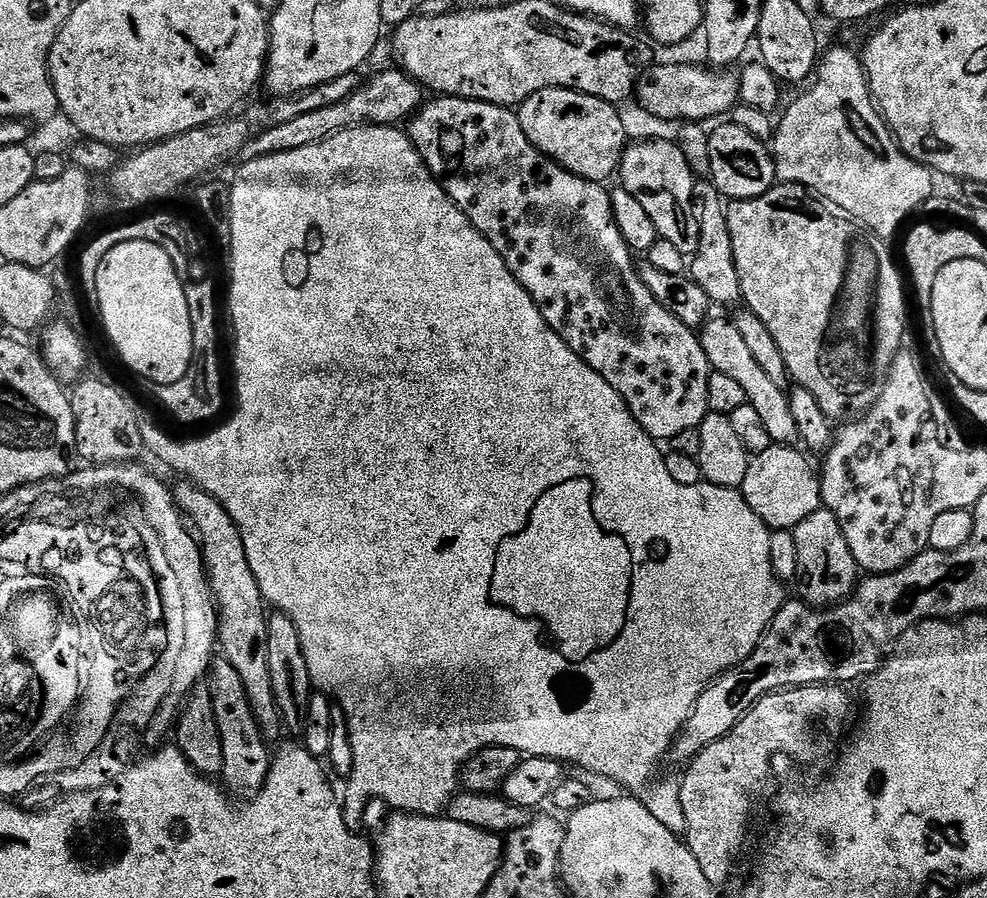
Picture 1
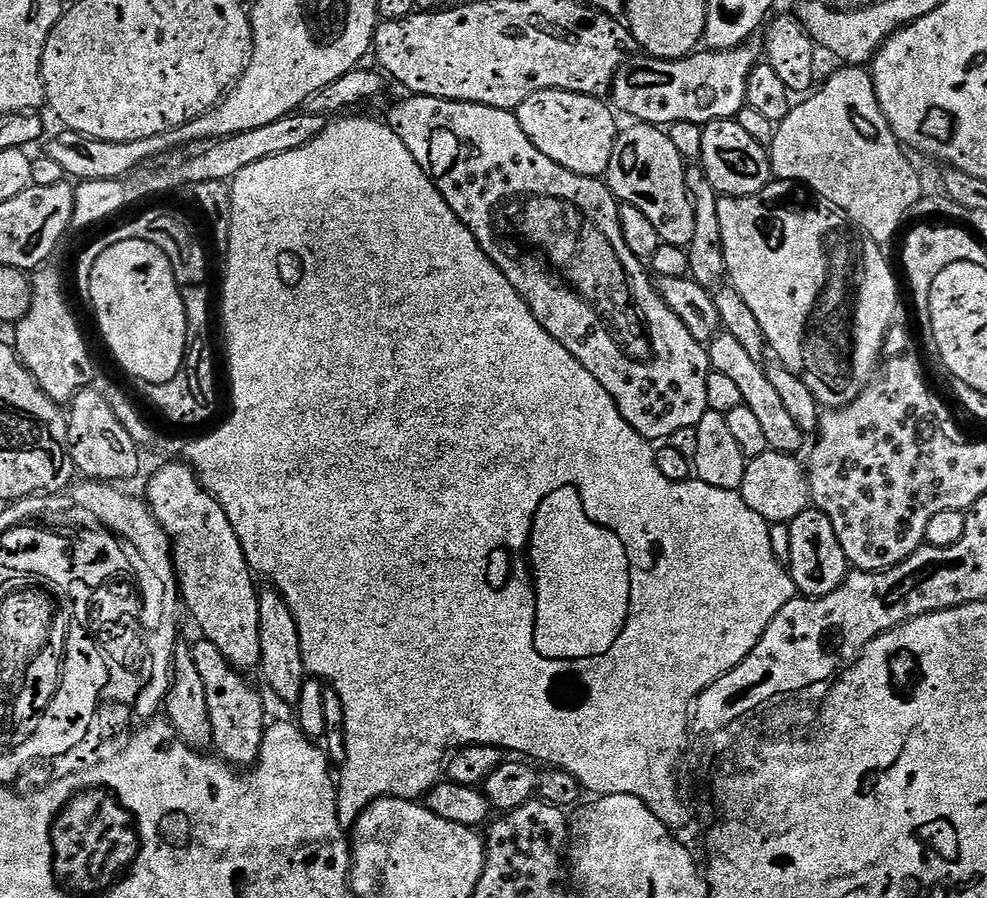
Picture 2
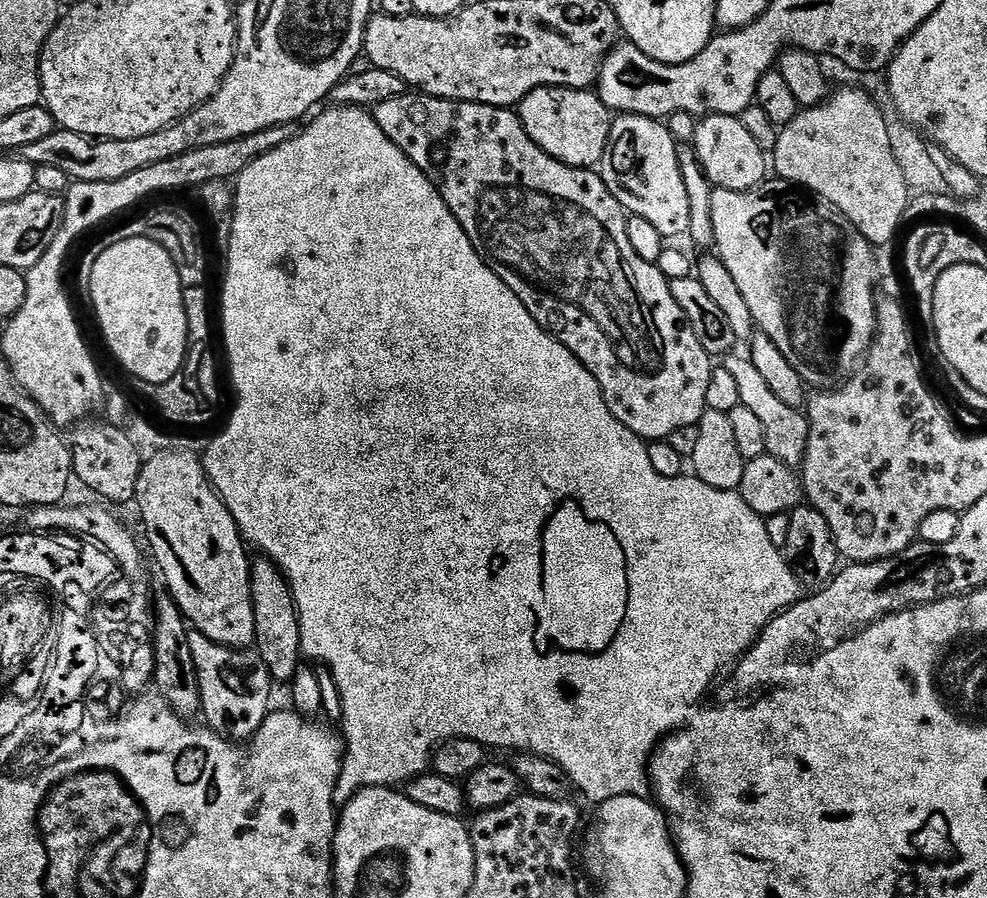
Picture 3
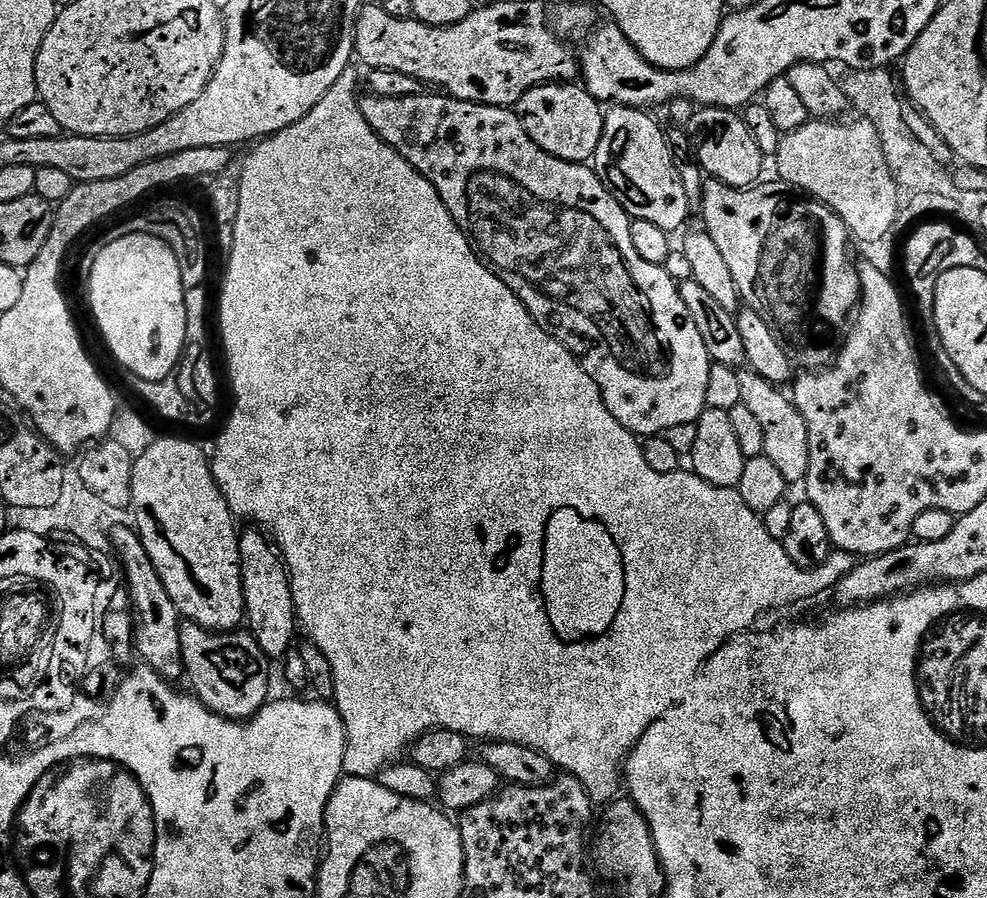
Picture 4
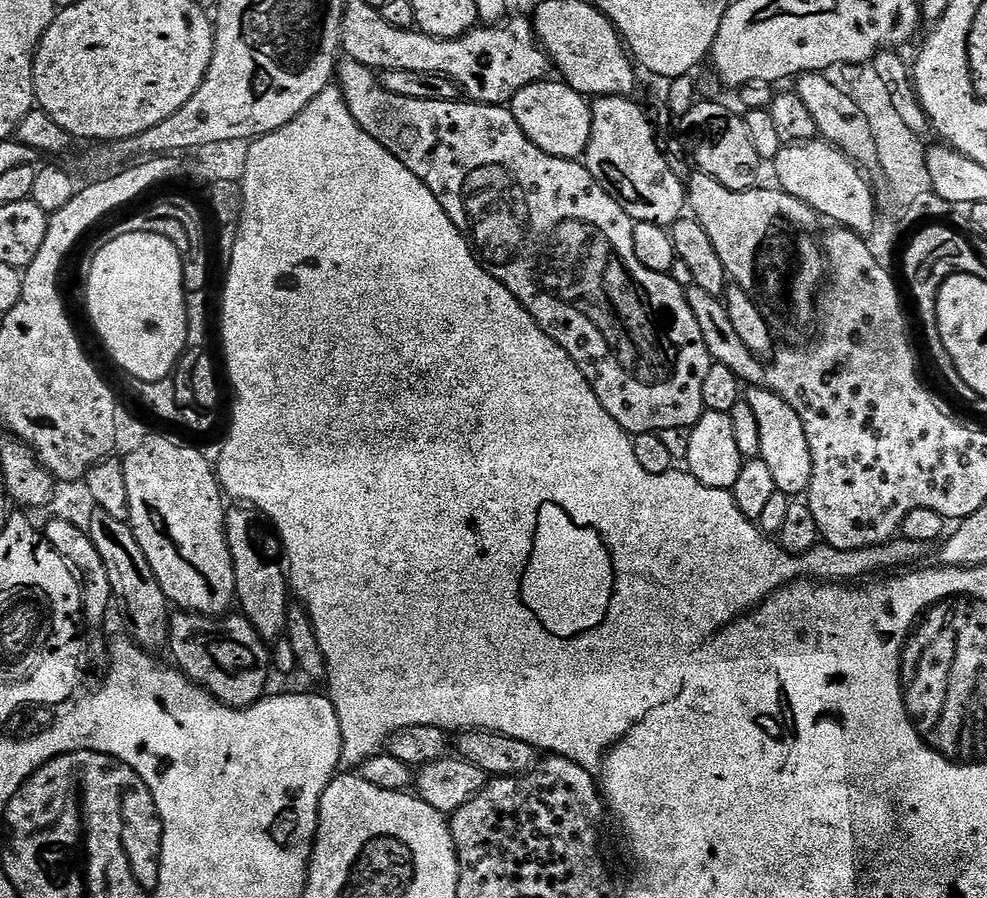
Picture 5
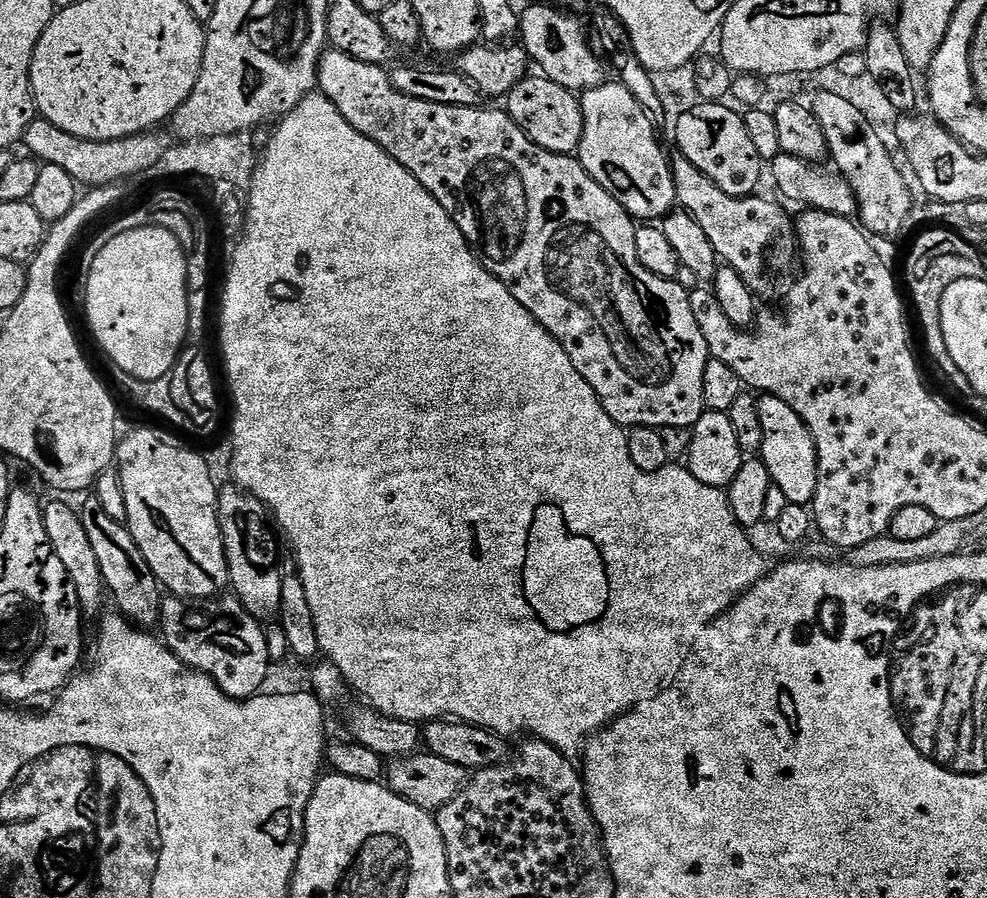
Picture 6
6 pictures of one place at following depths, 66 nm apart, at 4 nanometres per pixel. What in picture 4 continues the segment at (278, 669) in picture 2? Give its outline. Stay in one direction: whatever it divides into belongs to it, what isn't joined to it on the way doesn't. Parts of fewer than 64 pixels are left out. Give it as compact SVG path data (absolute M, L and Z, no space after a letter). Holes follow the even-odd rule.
M248 526L248 529L240 532L240 569L247 631L251 632L269 661L283 661L284 655L293 651L292 639L295 638L296 632L298 636L292 582L288 579L288 567L284 565L280 549L259 527Z

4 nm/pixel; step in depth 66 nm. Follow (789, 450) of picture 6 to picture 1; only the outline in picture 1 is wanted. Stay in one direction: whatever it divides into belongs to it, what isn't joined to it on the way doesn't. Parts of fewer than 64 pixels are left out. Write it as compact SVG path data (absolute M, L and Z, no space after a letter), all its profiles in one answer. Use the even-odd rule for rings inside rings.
M709 319L704 327L699 329L700 345L708 359L708 367L712 372L727 374L734 378L742 390L746 390L747 404L754 406L766 426L767 432L773 444L792 446L799 441L797 423L790 412L789 393L785 389L774 386L770 377L758 366L758 361L750 355L750 349L746 347L746 341L742 334L738 334L738 326L731 319L715 320Z

